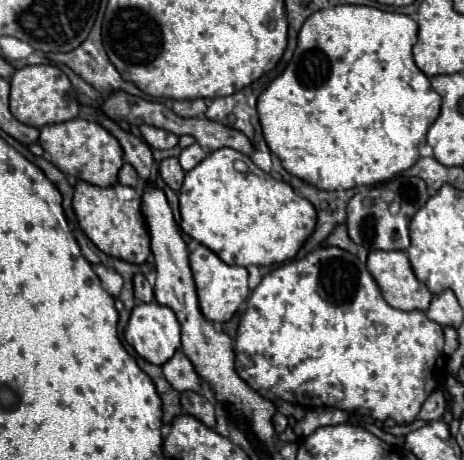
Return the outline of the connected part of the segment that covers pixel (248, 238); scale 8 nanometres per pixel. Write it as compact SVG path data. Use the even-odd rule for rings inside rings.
M229 147L209 153L197 167L185 173L179 209L181 229L189 237L209 247L227 265L239 267L275 265L293 259L317 223L311 201L297 195L287 181L271 177L247 155ZM237 161L245 163L243 171L237 171Z

